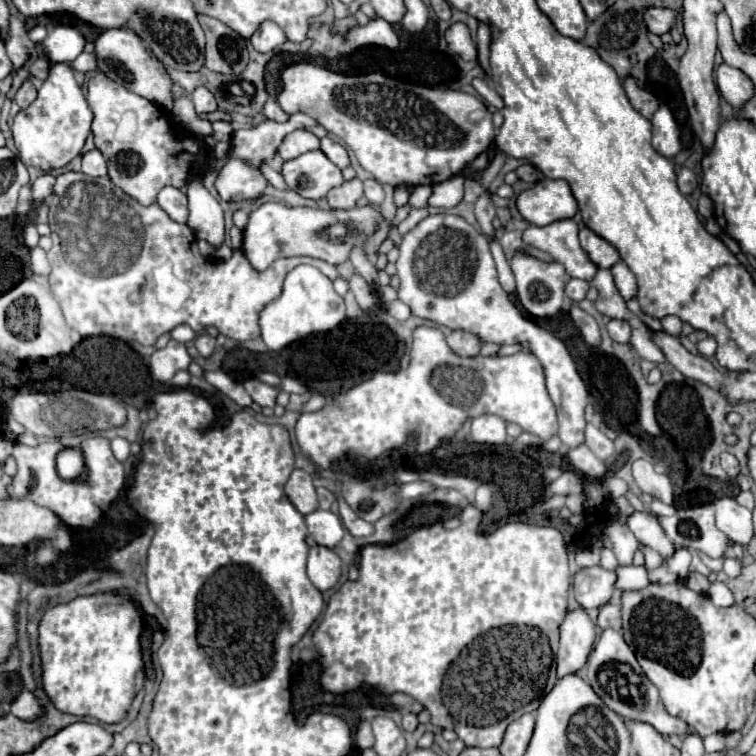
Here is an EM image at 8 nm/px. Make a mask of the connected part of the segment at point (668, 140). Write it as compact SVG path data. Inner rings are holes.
M660 105L652 115L652 147L664 157L674 157L680 151L680 133L668 105Z

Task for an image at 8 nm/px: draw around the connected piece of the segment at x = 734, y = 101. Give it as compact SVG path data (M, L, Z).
M722 63L716 69L716 85L718 85L722 97L734 109L740 109L746 103L746 99L750 99L750 95L754 93L750 79L742 71L738 71L726 63Z

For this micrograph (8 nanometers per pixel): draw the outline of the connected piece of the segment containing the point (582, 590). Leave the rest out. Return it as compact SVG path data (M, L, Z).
M584 567L574 575L574 597L584 609L600 607L610 601L616 583L616 571L602 567Z

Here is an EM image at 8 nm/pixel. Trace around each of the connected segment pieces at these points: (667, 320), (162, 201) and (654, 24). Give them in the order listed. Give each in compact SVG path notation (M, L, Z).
M664 317L662 327L666 333L670 333L674 337L680 337L680 333L682 333L682 321L678 317Z
M164 187L158 193L158 205L168 213L170 219L178 221L178 223L186 223L186 195L180 189L174 187Z
M652 7L650 11L646 11L646 25L648 25L648 31L656 35L668 33L676 25L676 11Z

